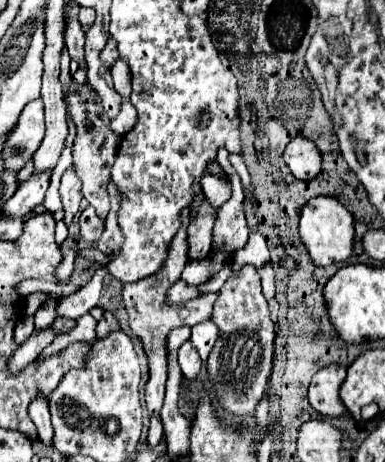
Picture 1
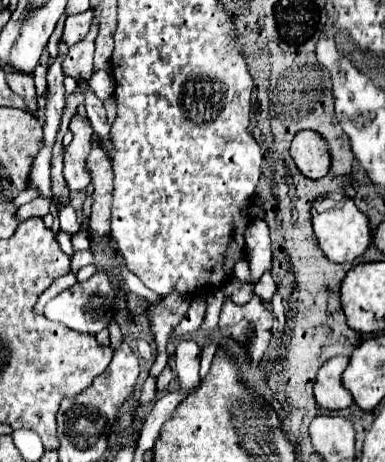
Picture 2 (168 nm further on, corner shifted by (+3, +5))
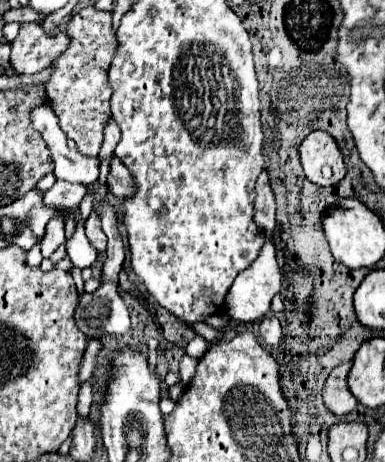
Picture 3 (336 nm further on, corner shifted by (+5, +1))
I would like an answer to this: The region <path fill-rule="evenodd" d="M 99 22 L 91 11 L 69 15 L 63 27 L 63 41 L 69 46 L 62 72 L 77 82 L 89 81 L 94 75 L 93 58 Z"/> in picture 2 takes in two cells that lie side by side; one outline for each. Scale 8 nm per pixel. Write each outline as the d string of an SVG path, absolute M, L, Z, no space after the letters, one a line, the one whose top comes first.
M91 11L69 15L65 19L65 27L63 27L64 44L71 46L78 43L78 41L82 41L89 33L93 18L94 16Z
M92 19L89 33L75 45L69 46L62 63L62 72L77 82L89 81L94 75L93 58L95 55L95 39L98 36L99 22Z

